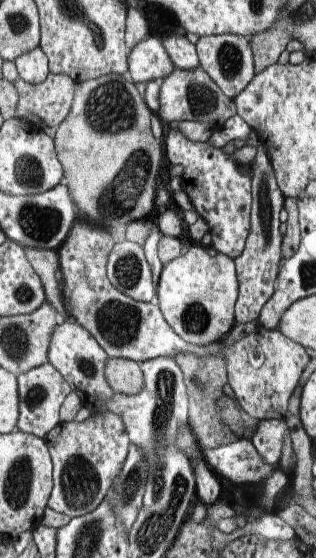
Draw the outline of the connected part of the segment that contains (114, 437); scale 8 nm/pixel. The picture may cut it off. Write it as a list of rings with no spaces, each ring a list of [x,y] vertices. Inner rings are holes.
[[[110,411],[92,414],[83,422],[61,422],[45,441],[51,452],[55,480],[48,506],[70,517],[92,513],[100,505],[122,471],[131,444],[124,419]]]

